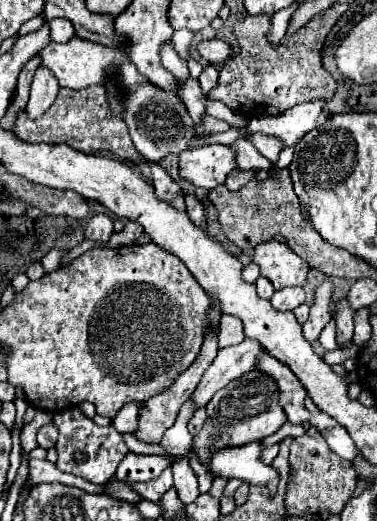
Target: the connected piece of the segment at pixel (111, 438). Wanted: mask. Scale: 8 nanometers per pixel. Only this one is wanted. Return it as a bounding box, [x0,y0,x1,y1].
[53,406,129,484]

